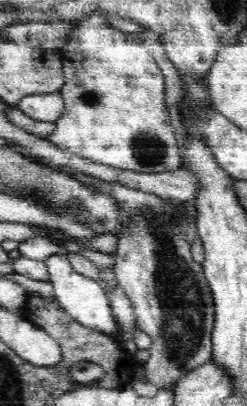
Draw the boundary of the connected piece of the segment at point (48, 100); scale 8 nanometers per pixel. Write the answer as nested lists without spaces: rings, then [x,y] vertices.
[[[53,92],[51,94],[30,94],[23,97],[17,104],[25,116],[41,122],[55,122],[64,113],[62,94]]]

